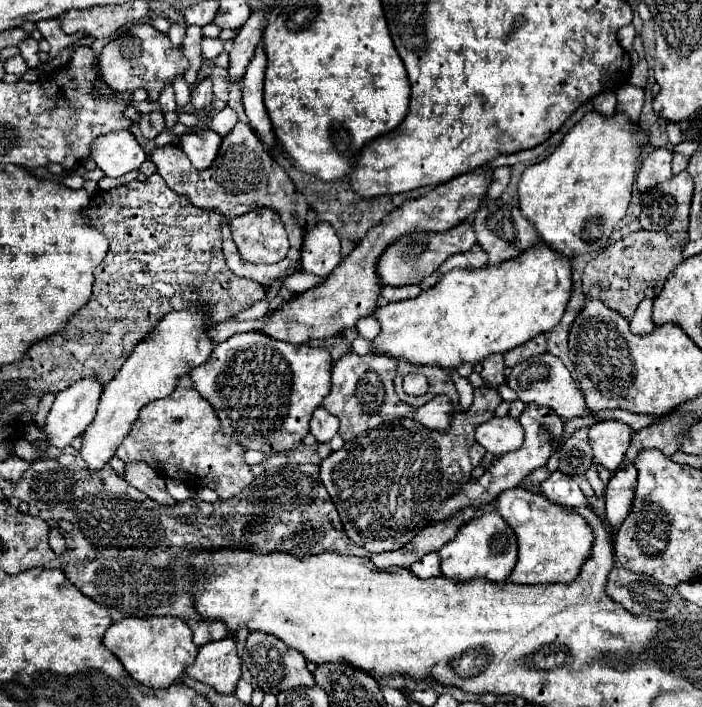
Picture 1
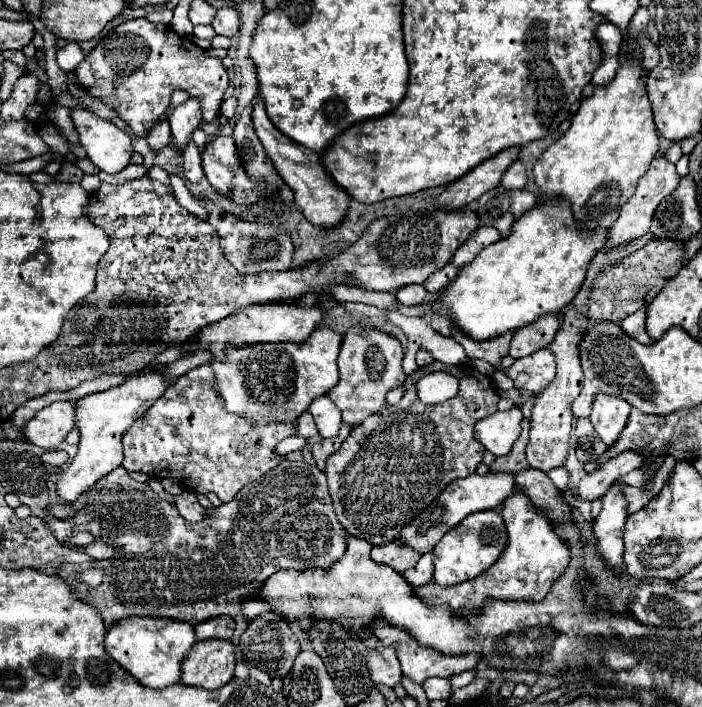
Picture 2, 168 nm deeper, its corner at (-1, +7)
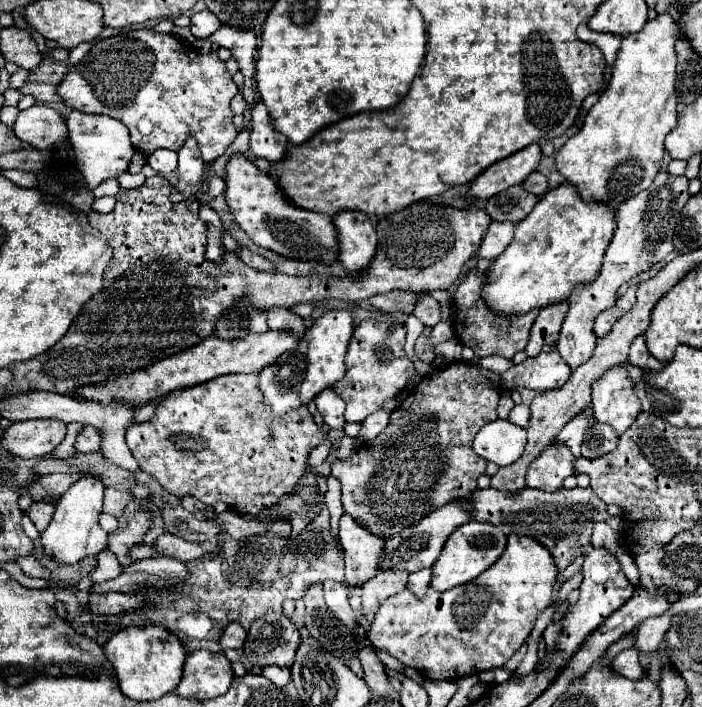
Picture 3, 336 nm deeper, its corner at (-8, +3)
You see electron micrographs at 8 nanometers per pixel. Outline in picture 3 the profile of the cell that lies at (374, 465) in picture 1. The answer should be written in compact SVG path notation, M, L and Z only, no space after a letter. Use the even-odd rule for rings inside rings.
M450 362L424 376L414 392L418 400L402 402L390 414L388 426L374 440L368 440L350 458L332 462L332 474L342 482L344 512L350 514L364 530L384 540L400 534L412 524L418 524L420 518L436 508L470 496L470 492L478 488L476 480L486 472L486 460L476 456L472 450L472 440L484 424L498 418L496 406L500 398L500 374L466 362Z

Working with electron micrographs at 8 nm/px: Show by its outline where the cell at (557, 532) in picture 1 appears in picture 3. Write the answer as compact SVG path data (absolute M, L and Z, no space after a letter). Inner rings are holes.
M510 534L500 560L478 578L448 592L430 588L424 598L416 598L412 592L408 592L408 588L404 588L404 592L384 600L374 616L368 638L378 650L392 654L404 666L418 670L428 680L458 680L482 670L500 668L526 642L538 614L552 602L556 578L556 560L552 560L552 554L546 550L546 546L538 544L538 540L532 540L532 536Z

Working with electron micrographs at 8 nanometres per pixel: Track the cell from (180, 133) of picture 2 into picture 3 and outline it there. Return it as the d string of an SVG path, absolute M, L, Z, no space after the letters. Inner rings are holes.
M188 136L188 140L184 140L182 148L178 150L178 184L174 188L176 200L186 200L200 192L204 182L202 164L204 160L200 156L200 148L194 136Z

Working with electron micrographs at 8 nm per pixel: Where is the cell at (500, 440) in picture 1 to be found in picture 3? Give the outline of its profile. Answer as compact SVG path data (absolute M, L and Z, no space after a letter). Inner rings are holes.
M508 420L488 422L476 434L472 448L476 454L498 466L508 466L516 462L526 446L526 430Z

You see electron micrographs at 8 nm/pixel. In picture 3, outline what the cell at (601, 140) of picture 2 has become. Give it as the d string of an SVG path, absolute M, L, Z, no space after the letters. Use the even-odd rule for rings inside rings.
M658 14L654 20L646 22L642 32L628 34L618 50L616 64L612 68L612 78L608 88L600 94L598 102L590 108L578 134L566 140L566 144L556 152L556 170L578 188L584 202L602 202L616 210L622 200L636 196L648 188L658 174L664 158L664 138L676 126L676 54L674 42L678 36L678 26L668 14Z

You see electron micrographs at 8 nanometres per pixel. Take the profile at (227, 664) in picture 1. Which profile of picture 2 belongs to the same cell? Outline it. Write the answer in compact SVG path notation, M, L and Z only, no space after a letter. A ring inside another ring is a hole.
M199 640L189 650L181 664L181 682L217 690L233 678L235 654L229 640Z

